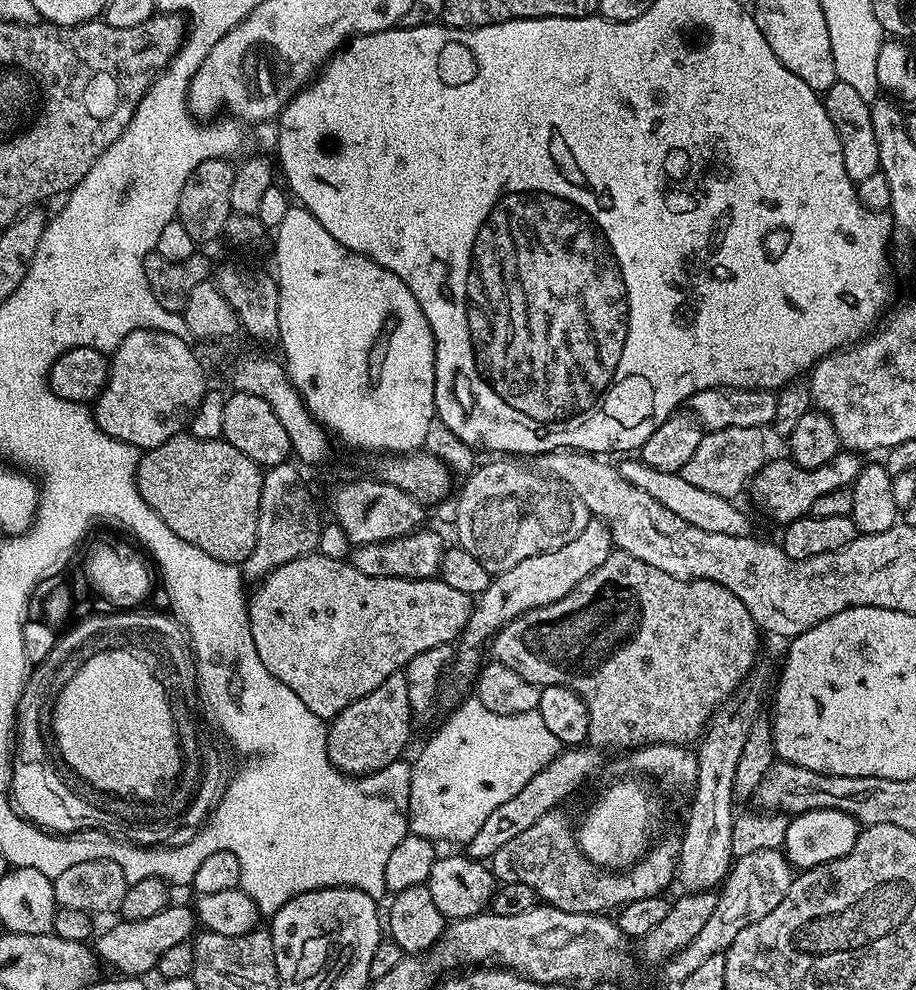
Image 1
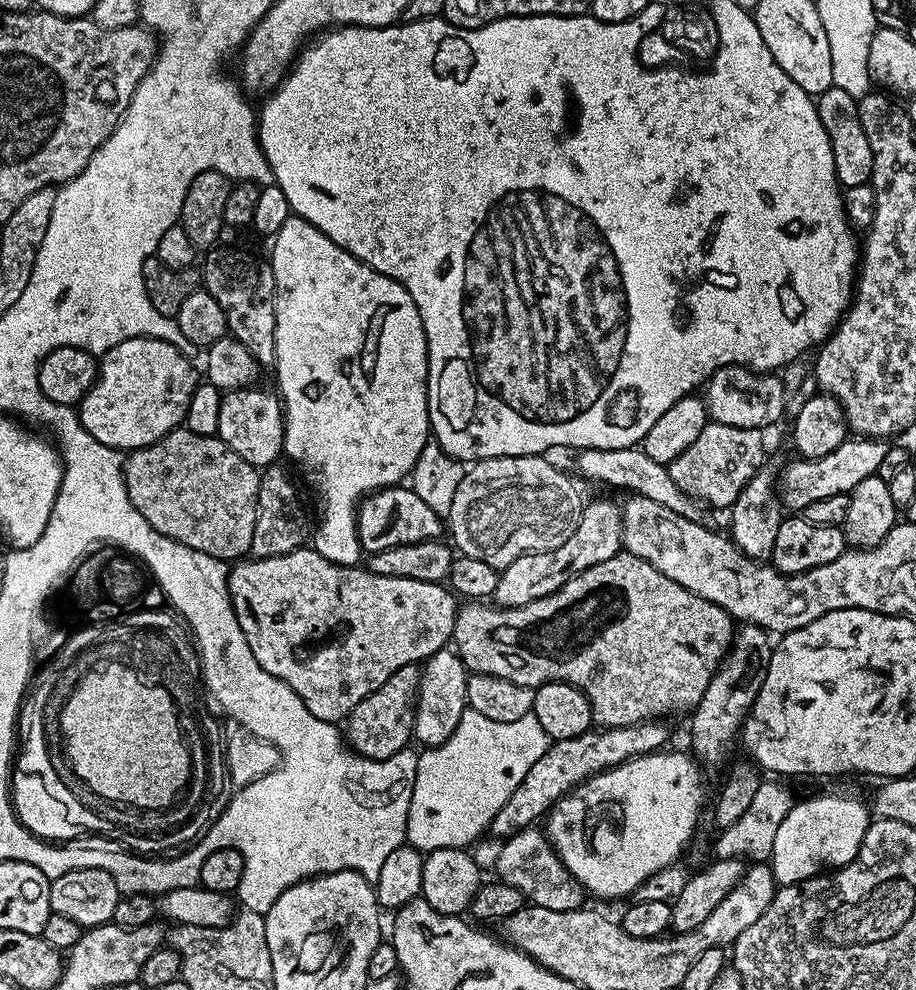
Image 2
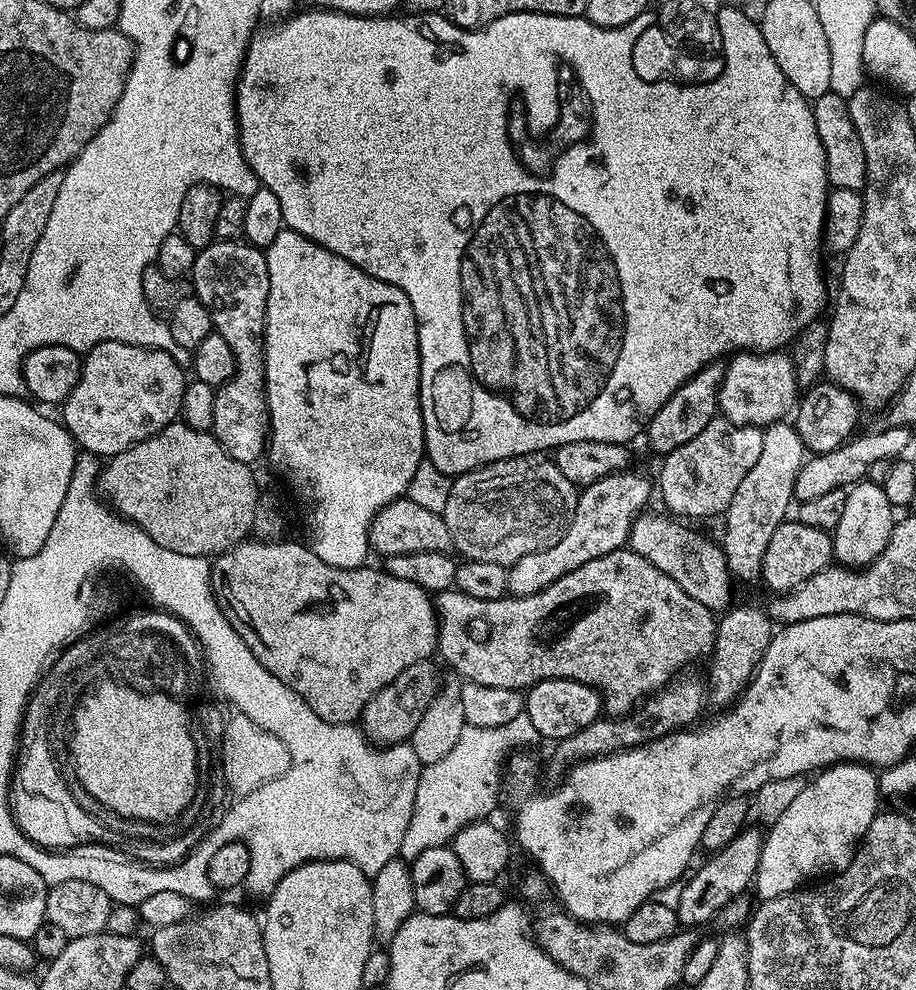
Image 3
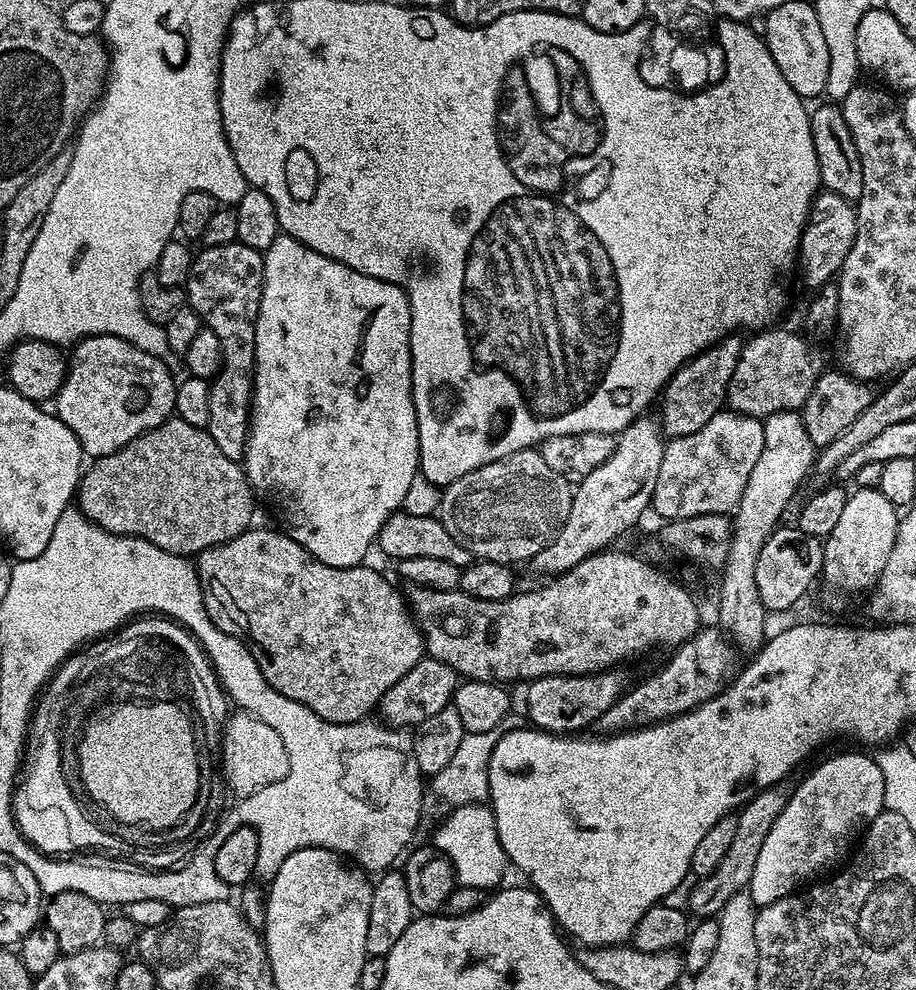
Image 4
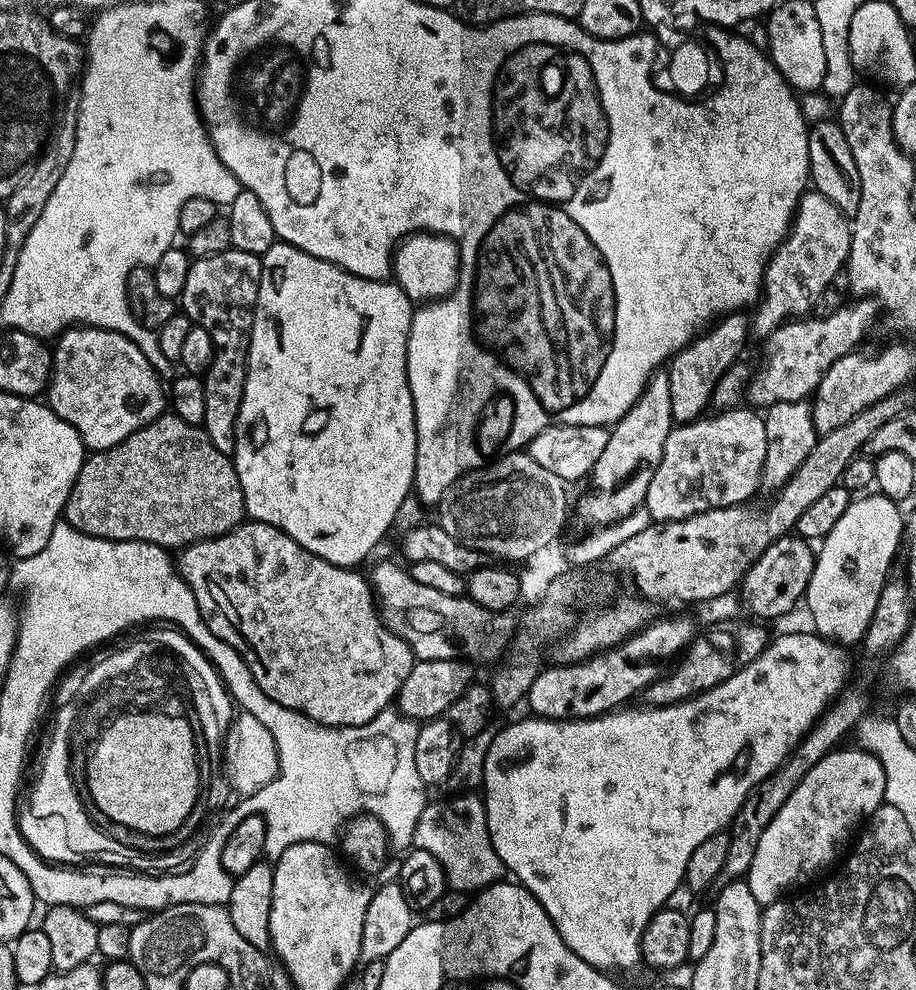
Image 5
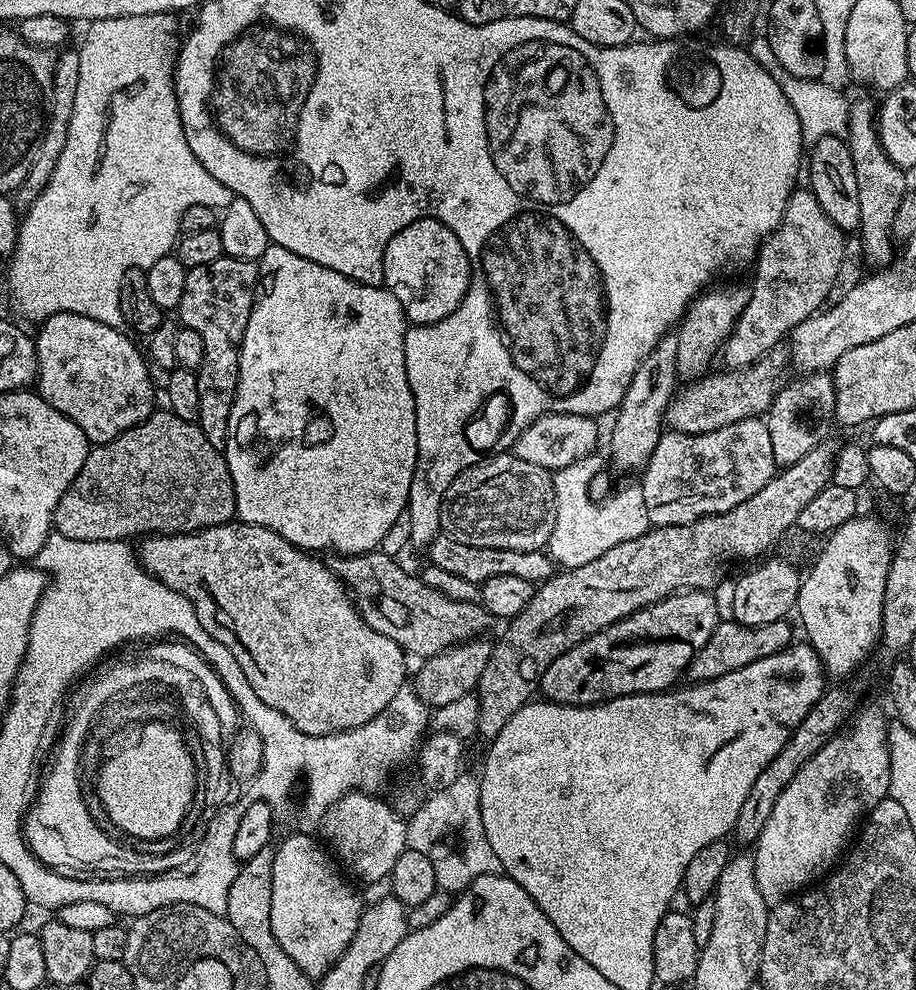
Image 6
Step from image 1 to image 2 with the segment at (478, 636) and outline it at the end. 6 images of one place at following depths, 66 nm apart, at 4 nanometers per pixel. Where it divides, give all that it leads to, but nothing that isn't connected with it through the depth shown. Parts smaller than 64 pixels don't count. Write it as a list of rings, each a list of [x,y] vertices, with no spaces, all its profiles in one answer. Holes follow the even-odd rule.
[[[612,500],[585,503],[578,530],[574,530],[574,534],[570,534],[570,538],[562,542],[558,550],[531,552],[518,558],[518,562],[510,562],[510,566],[500,572],[498,586],[491,599],[499,607],[513,608],[526,606],[526,602],[534,602],[538,598],[546,598],[576,573],[585,572],[590,566],[598,566],[598,562],[606,562],[606,558],[614,558],[614,554],[621,551],[623,534],[622,508],[619,503],[615,504]]]

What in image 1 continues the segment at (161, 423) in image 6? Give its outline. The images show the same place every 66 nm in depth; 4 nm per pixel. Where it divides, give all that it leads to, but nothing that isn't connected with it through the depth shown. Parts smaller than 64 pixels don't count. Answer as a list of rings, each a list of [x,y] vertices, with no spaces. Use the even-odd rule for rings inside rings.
[[[191,434],[175,436],[162,442],[162,446],[147,449],[136,467],[136,485],[142,498],[156,511],[158,518],[162,518],[162,522],[166,522],[166,526],[170,526],[170,530],[174,530],[174,534],[182,538],[182,542],[190,542],[190,546],[206,550],[206,554],[210,554],[210,558],[218,562],[237,566],[243,565],[254,550],[263,481],[264,472],[260,465],[246,458],[242,450],[234,450],[230,442],[223,438],[194,438]]]

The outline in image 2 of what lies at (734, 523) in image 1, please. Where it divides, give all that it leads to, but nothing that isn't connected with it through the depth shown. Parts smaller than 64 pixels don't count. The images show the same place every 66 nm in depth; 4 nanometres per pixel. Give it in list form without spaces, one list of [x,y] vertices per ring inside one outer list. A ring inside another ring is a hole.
[[[637,446],[622,450],[586,448],[577,456],[580,457],[576,460],[576,468],[586,479],[598,480],[602,484],[609,484],[612,488],[629,488],[627,490],[629,493],[650,498],[650,502],[658,502],[658,506],[666,510],[674,510],[674,514],[682,518],[699,524],[705,523],[705,505],[695,500],[694,497],[687,496],[682,490],[678,490],[678,485],[674,482],[674,478],[670,478],[667,467],[654,462],[654,458],[650,458],[650,454],[646,454],[643,447]]]

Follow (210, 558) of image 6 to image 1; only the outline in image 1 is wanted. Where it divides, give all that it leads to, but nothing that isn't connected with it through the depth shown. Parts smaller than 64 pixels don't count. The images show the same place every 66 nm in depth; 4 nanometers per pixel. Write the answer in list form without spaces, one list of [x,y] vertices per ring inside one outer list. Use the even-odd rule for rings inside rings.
[[[319,554],[294,558],[290,562],[278,566],[259,581],[255,588],[256,593],[253,596],[251,593],[247,597],[248,621],[250,622],[250,634],[254,638],[254,650],[258,650],[258,658],[262,658],[262,666],[266,666],[266,670],[270,670],[270,674],[274,674],[274,678],[278,678],[278,682],[290,686],[290,690],[294,690],[294,694],[298,694],[298,698],[302,698],[302,702],[306,702],[308,709],[321,716],[325,722],[331,722],[338,713],[346,710],[346,706],[350,706],[350,702],[358,702],[358,698],[370,694],[370,690],[378,690],[378,686],[382,686],[382,682],[386,682],[386,678],[390,678],[390,674],[403,672],[414,657],[422,654],[422,650],[452,644],[464,631],[474,603],[473,597],[462,594],[462,590],[454,590],[454,586],[446,586],[446,582],[439,578],[430,580],[374,578],[370,574],[362,574],[362,570],[358,570],[347,559],[335,560]]]

